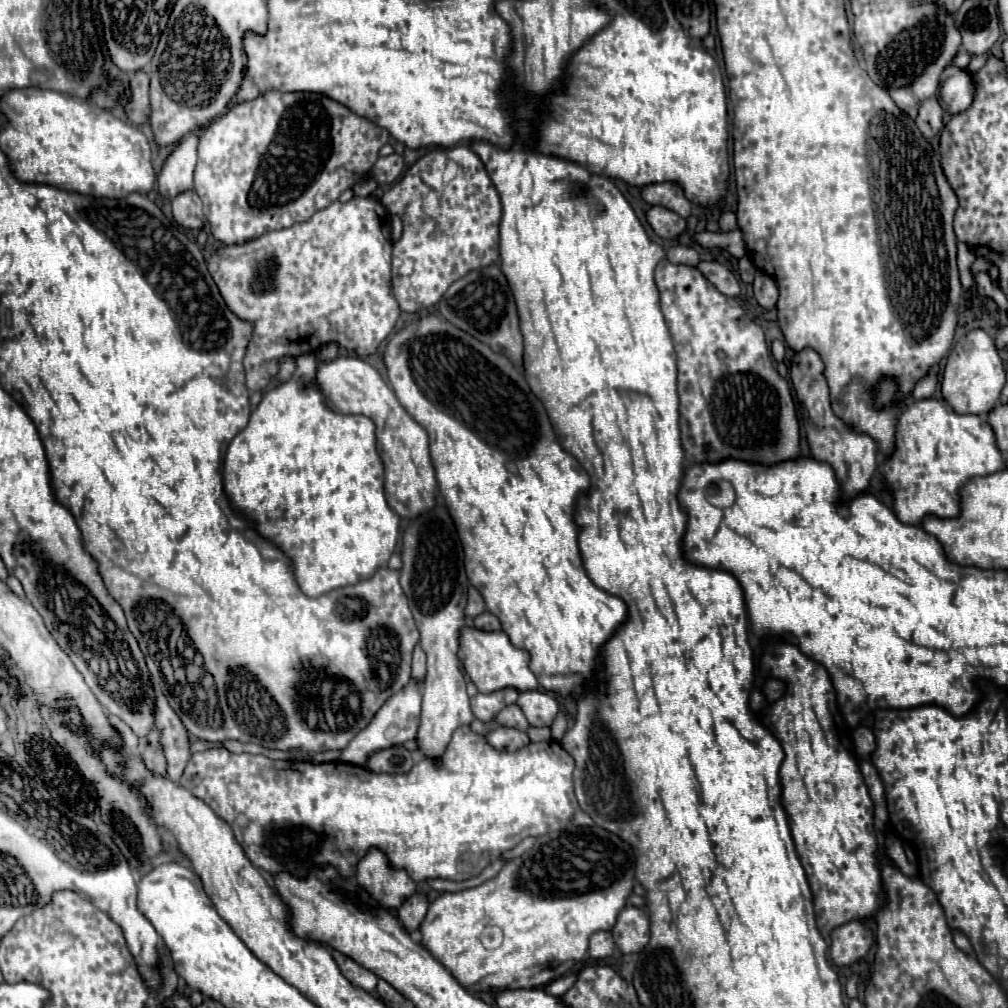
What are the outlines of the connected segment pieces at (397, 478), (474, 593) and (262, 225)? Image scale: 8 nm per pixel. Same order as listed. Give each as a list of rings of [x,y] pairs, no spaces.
[[[336,356],[332,362],[316,366],[314,384],[322,390],[330,410],[338,414],[364,414],[376,424],[376,448],[384,464],[384,488],[390,508],[404,516],[414,518],[434,506],[436,474],[428,452],[428,434],[418,426],[412,416],[400,406],[394,390],[384,382],[380,372],[358,356]]]
[[[470,586],[470,590],[468,590],[468,606],[466,606],[466,616],[468,616],[468,618],[474,618],[474,616],[478,616],[478,614],[482,614],[482,612],[486,612],[484,598],[482,598],[482,594],[480,594],[474,586]]]
[[[268,90],[264,94],[260,94],[258,98],[254,100],[248,100],[248,102],[240,102],[240,104],[234,104],[224,116],[216,118],[200,136],[200,142],[198,142],[198,164],[196,164],[196,170],[194,170],[194,190],[196,194],[202,198],[204,202],[204,216],[208,218],[210,222],[210,234],[224,242],[224,244],[242,244],[246,240],[252,240],[252,238],[258,238],[266,232],[272,232],[272,230],[280,230],[280,228],[290,228],[292,224],[296,222],[304,222],[308,220],[314,212],[330,206],[334,200],[340,198],[340,194],[348,188],[352,188],[360,178],[362,178],[362,170],[366,170],[366,174],[370,172],[370,168],[374,166],[374,162],[378,160],[378,150],[390,140],[390,134],[388,130],[376,126],[374,122],[370,122],[368,118],[362,118],[358,114],[354,114],[350,108],[342,106],[340,102],[324,96],[324,94],[316,94],[316,92],[286,92],[282,94],[280,98],[280,92],[278,90]]]

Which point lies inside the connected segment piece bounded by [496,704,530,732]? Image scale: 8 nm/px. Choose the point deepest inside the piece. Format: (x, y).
(511, 716)

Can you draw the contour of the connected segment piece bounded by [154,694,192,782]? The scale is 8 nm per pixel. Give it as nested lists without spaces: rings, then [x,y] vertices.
[[[158,694],[154,700],[154,726],[160,732],[160,746],[168,762],[168,778],[178,782],[192,756],[190,734],[164,694]]]

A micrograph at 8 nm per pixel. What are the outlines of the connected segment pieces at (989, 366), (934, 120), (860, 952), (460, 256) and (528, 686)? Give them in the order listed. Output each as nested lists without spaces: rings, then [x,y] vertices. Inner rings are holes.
[[[982,328],[970,330],[964,338],[956,342],[952,352],[948,354],[944,380],[942,380],[942,396],[958,414],[986,414],[994,408],[1000,390],[1004,386],[1004,366],[1000,354],[996,350],[994,338]]]
[[[934,96],[934,98],[928,98],[926,102],[922,102],[918,118],[916,118],[916,126],[922,130],[924,138],[930,140],[942,130],[942,126],[944,126],[942,118],[944,118],[944,110],[942,110],[938,98]]]
[[[860,920],[846,922],[830,934],[830,960],[836,966],[850,966],[870,950],[872,942],[872,932]]]
[[[454,146],[448,150],[434,150],[422,156],[406,176],[382,194],[382,204],[390,214],[396,214],[404,222],[404,232],[392,248],[392,292],[404,312],[418,312],[434,306],[452,282],[466,276],[470,270],[478,270],[498,262],[498,228],[502,218],[500,196],[482,164],[478,154],[470,146]]]
[[[464,628],[460,660],[464,662],[466,674],[472,678],[478,692],[482,694],[492,694],[502,688],[514,688],[520,694],[528,690],[538,690],[536,676],[528,666],[530,654],[522,648],[516,648],[504,632],[482,632],[476,628]]]

